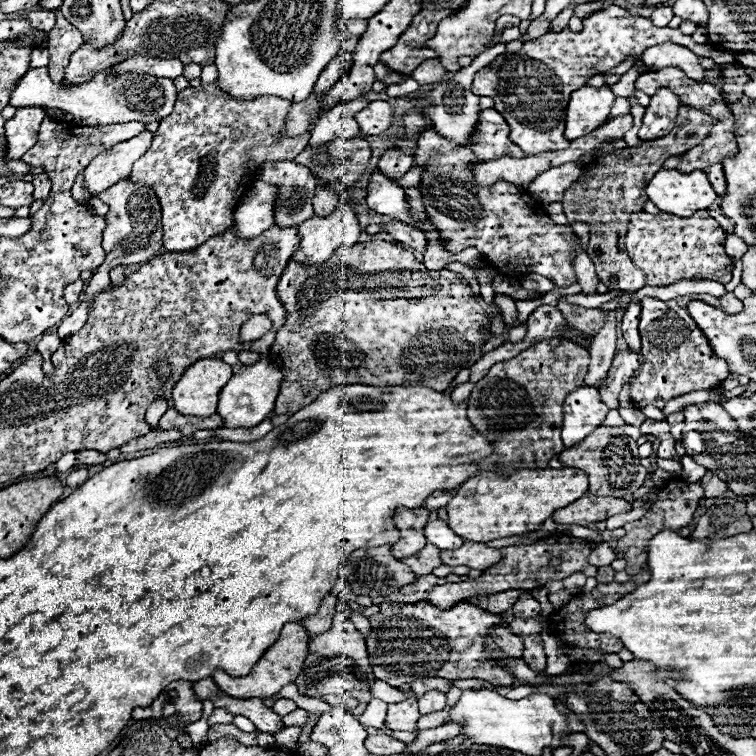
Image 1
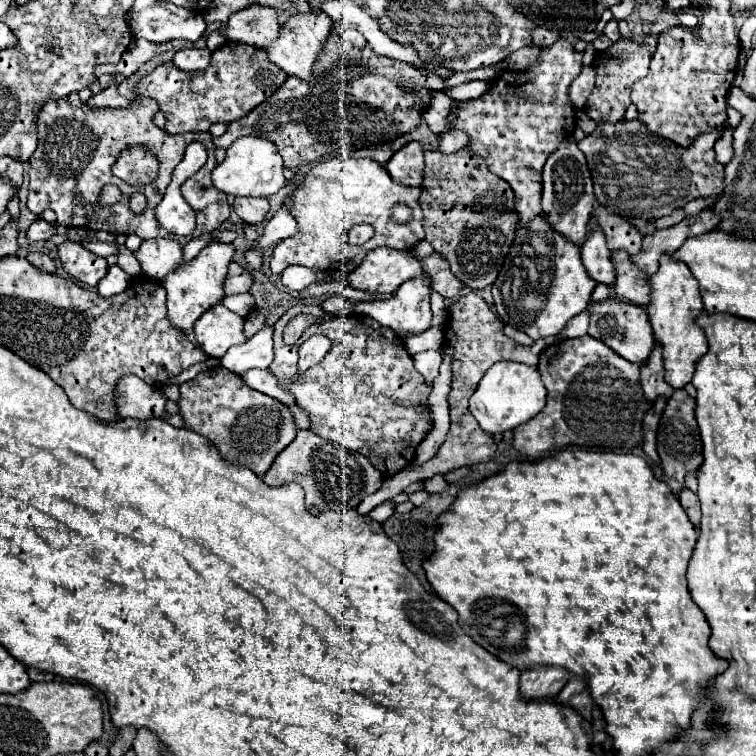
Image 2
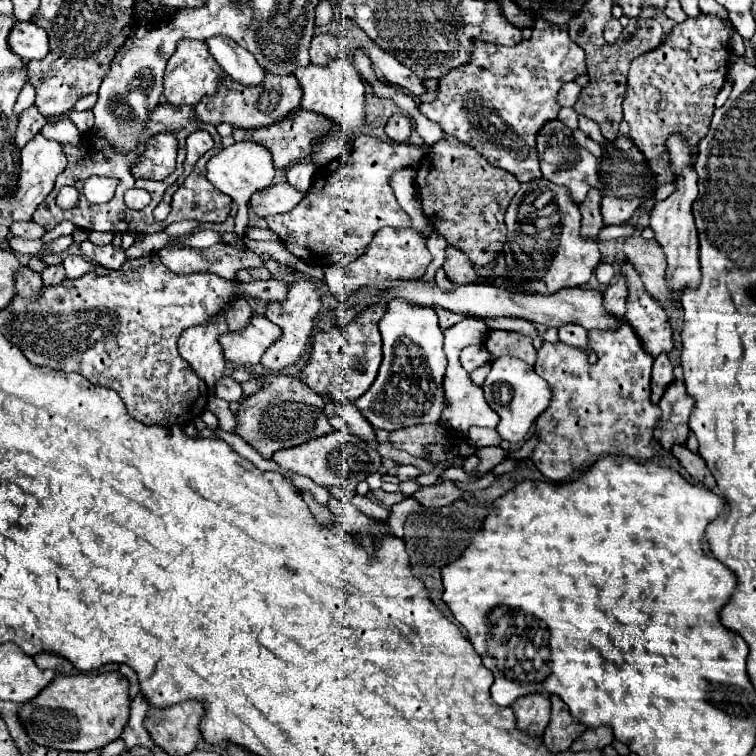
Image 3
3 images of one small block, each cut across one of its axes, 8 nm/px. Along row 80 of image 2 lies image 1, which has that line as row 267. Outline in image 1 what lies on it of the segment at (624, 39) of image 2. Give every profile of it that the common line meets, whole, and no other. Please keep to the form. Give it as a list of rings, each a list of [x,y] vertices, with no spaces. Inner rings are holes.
[[[590,228],[588,256],[596,264],[596,274],[608,290],[632,294],[644,286],[644,272],[638,270],[624,248],[626,232],[596,232]]]

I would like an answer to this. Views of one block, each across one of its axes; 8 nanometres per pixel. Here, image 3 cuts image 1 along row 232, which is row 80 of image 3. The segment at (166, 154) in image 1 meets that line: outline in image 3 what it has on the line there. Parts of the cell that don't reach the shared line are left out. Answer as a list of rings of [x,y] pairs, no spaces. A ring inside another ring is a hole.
[[[180,40],[178,48],[176,48],[176,54],[168,60],[168,66],[166,66],[164,96],[174,106],[182,106],[182,104],[194,106],[196,102],[200,102],[202,96],[216,92],[218,84],[222,82],[222,76],[224,76],[224,70],[208,54],[208,48],[204,46],[204,42]]]

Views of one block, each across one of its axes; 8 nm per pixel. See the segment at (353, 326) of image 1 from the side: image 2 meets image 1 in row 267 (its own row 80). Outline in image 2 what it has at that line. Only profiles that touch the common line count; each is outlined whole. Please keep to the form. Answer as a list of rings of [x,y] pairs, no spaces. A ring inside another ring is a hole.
[[[332,30],[314,74],[310,82],[290,76],[266,102],[228,124],[226,134],[214,138],[214,144],[228,148],[240,136],[262,136],[278,146],[284,166],[294,170],[342,146],[364,148],[366,142],[382,144],[406,134],[420,124],[422,110],[428,104],[430,90],[426,88],[426,72],[406,62],[380,56],[370,46],[354,48],[336,30]],[[364,124],[368,124],[368,134],[364,132]]]

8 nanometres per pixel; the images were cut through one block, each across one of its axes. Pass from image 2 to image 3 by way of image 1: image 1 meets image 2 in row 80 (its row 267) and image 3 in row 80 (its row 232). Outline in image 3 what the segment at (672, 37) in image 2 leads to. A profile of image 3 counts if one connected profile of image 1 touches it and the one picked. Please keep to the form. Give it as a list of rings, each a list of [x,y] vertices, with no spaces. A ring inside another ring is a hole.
[[[698,14],[696,18],[686,18],[686,22],[676,24],[658,48],[632,60],[624,96],[624,120],[630,124],[630,136],[646,156],[658,184],[676,180],[676,174],[668,168],[668,136],[680,130],[684,136],[698,136],[700,142],[708,134],[714,98],[726,82],[728,58],[732,56],[728,44],[730,34],[732,26],[722,18]]]

